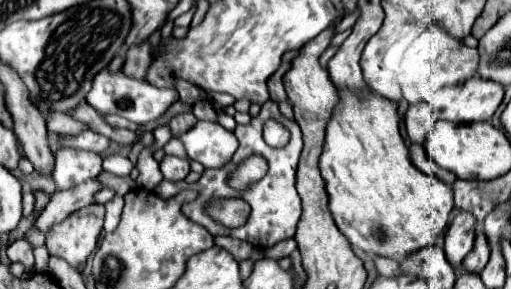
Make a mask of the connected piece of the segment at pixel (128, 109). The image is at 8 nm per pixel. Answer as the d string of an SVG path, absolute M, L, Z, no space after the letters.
M102 70L100 74L96 74L92 90L86 96L86 102L92 108L96 108L98 112L118 114L118 116L124 116L138 124L148 124L148 122L160 118L176 100L178 100L176 90L158 90L156 86L148 84L146 80L132 80L132 78L124 76L122 72L108 72L108 70Z

